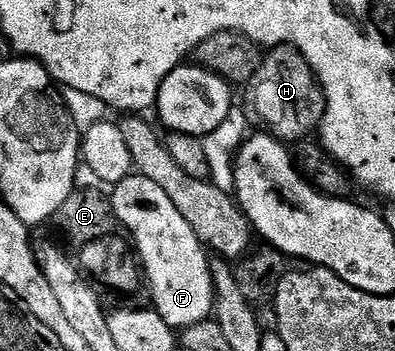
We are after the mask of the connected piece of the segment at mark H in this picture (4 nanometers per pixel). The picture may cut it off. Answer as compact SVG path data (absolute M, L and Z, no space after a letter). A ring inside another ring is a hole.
M273 47L262 56L261 66L244 86L243 108L252 124L282 143L304 141L318 128L325 114L325 92L301 53L288 47Z

